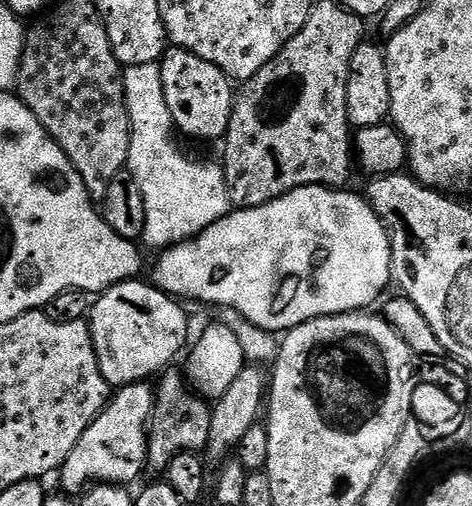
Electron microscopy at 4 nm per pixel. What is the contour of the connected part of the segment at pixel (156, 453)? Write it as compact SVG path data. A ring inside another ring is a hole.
M169 370L156 391L156 410L150 424L148 467L163 472L179 451L203 452L212 438L212 412L209 400L200 398L188 386L185 376Z

